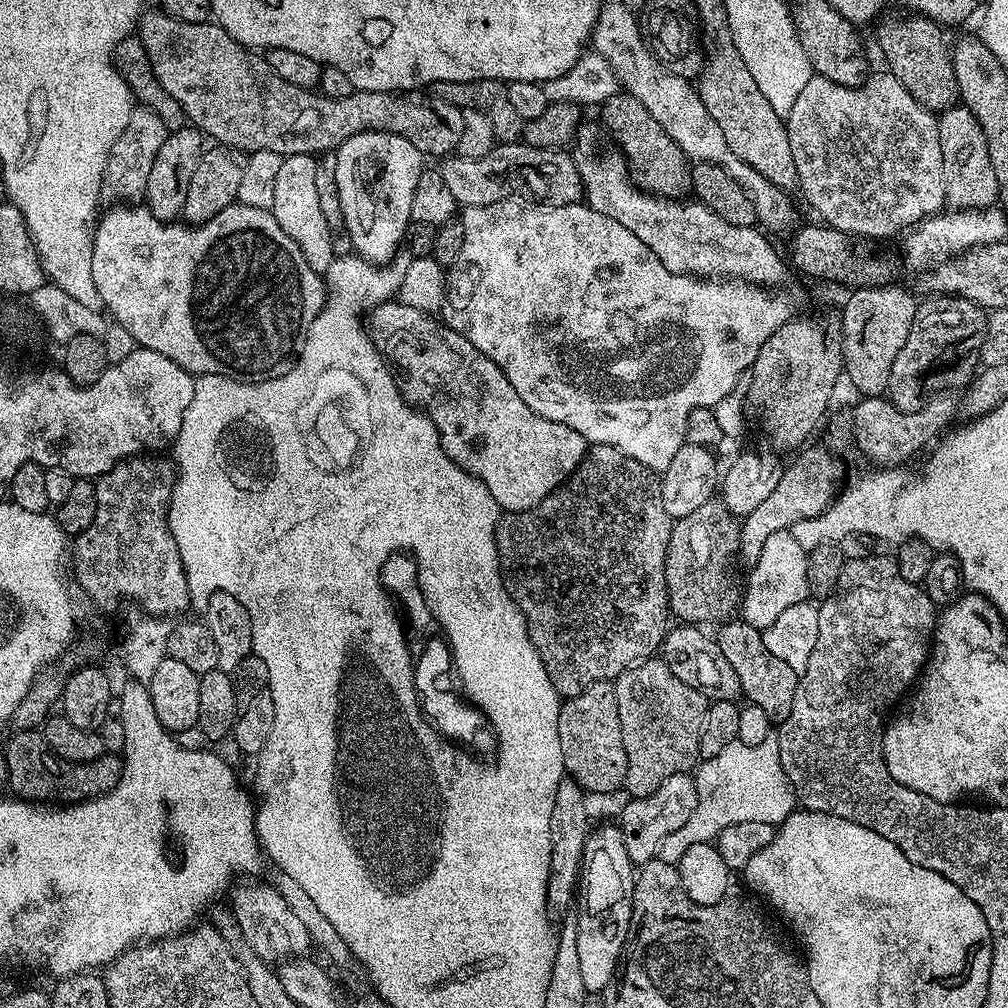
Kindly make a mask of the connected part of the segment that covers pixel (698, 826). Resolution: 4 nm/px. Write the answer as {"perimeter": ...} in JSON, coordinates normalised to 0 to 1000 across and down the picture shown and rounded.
{"perimeter":[[[737,733],[724,736],[724,740],[720,740],[716,752],[697,755],[698,778],[696,774],[696,785],[693,787],[688,808],[683,813],[681,819],[673,819],[673,823],[669,823],[669,827],[661,827],[661,831],[657,831],[653,842],[654,852],[663,857],[674,858],[677,847],[681,847],[681,843],[685,843],[685,839],[709,834],[714,825],[720,823],[720,819],[728,819],[732,815],[760,815],[773,819],[784,807],[791,805],[790,786],[786,782],[781,768],[778,767],[778,761],[774,755],[774,745],[770,743],[769,737],[762,735],[761,738],[758,734],[752,735],[751,738],[738,737]]]}

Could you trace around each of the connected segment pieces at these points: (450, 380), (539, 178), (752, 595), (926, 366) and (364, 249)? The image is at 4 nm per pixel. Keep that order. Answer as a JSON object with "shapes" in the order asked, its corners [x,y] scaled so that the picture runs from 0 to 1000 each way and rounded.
{"shapes":[[[[393,296],[368,307],[368,313],[363,328],[380,353],[382,362],[393,374],[397,394],[431,419],[438,446],[455,464],[481,480],[486,490],[490,490],[490,498],[501,509],[521,508],[534,502],[574,464],[585,443],[577,431],[526,407],[526,403],[514,395],[514,387],[506,383],[496,364],[486,359],[486,355],[475,349],[461,333],[445,325],[432,313]]],[[[496,141],[486,149],[486,153],[478,153],[478,157],[458,157],[451,153],[443,156],[436,164],[435,170],[438,173],[439,180],[450,192],[453,203],[460,206],[470,204],[482,204],[488,202],[494,196],[494,192],[503,185],[504,179],[512,178],[522,189],[525,190],[529,199],[546,204],[562,204],[563,202],[574,202],[579,198],[579,186],[573,173],[573,165],[567,160],[563,150],[555,147],[535,147],[519,141]]],[[[785,526],[764,530],[764,534],[760,534],[760,542],[756,542],[756,550],[752,550],[752,558],[745,561],[743,567],[746,568],[740,571],[736,583],[736,614],[757,625],[784,601],[792,601],[792,597],[802,595],[801,561],[802,549],[792,542],[792,534],[788,534]]],[[[926,293],[912,303],[909,318],[903,327],[903,335],[899,335],[899,343],[891,347],[891,355],[887,355],[887,363],[883,366],[883,379],[879,390],[891,407],[910,409],[918,398],[930,391],[940,391],[943,385],[955,386],[964,380],[974,361],[974,350],[978,339],[981,311],[966,300],[955,298],[952,294]]],[[[360,131],[351,133],[351,137],[343,137],[339,145],[332,148],[333,152],[333,176],[335,177],[335,197],[339,199],[339,212],[341,213],[341,226],[347,232],[352,253],[358,254],[360,258],[365,258],[369,262],[384,262],[393,257],[394,250],[398,249],[401,234],[405,230],[405,224],[409,221],[409,201],[411,200],[411,188],[415,186],[415,177],[423,169],[423,156],[420,151],[414,149],[411,141],[403,141],[391,133],[382,131]]]]}

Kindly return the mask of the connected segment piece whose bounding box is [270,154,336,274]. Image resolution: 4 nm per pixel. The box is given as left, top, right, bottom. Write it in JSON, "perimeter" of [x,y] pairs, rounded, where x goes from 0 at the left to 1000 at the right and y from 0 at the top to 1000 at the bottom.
{"perimeter":[[[292,153],[282,156],[279,168],[276,169],[276,178],[272,185],[272,204],[268,207],[271,216],[284,228],[284,233],[292,236],[292,244],[300,248],[300,256],[308,260],[308,268],[320,271],[327,264],[327,260],[333,257],[331,244],[329,243],[329,229],[323,224],[323,215],[319,212],[319,203],[315,201],[315,188],[313,188],[312,169],[314,156],[313,154]]]}

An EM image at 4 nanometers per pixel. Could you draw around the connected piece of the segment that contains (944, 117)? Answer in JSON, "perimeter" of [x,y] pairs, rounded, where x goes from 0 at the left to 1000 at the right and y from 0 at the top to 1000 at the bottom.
{"perimeter":[[[955,105],[940,107],[931,115],[931,136],[935,147],[935,173],[937,174],[937,201],[944,208],[983,206],[992,197],[990,180],[978,153],[978,133],[970,125],[970,117]]]}

